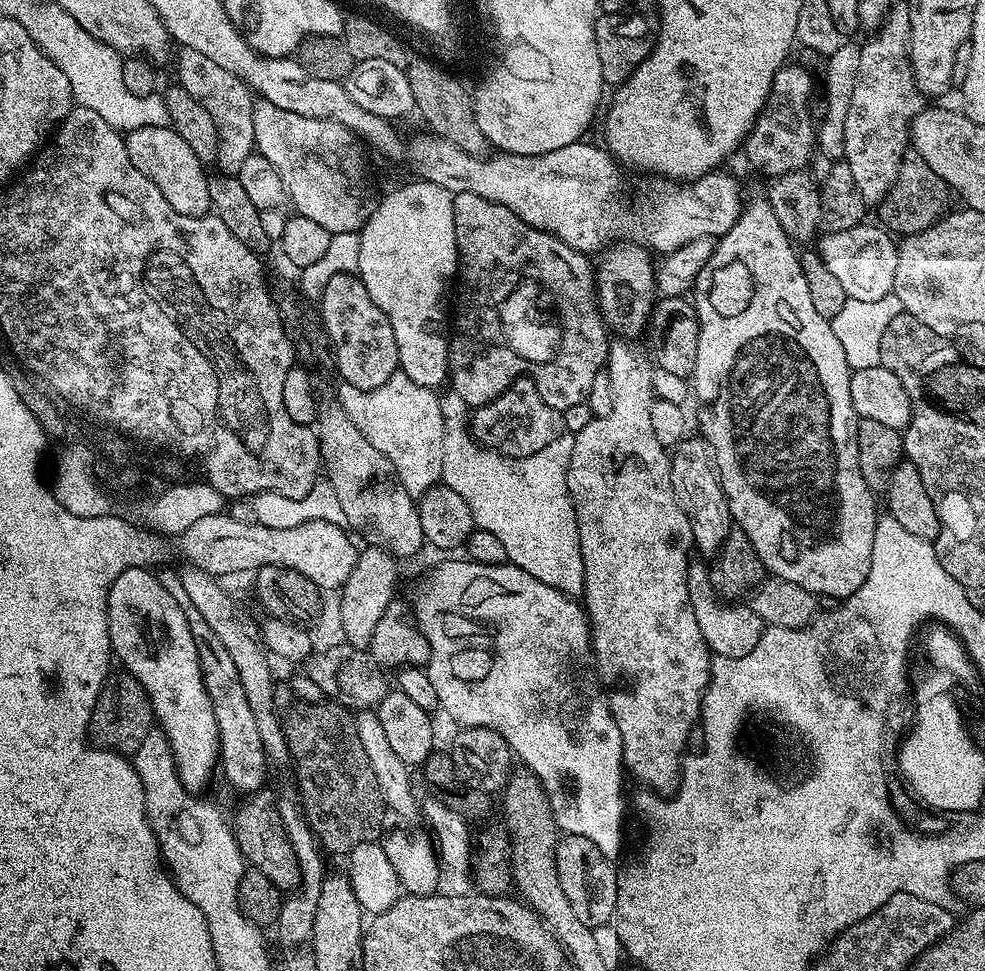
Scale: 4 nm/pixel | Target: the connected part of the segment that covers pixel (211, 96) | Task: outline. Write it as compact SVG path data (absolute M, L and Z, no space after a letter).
M180 48L175 53L176 76L179 87L190 94L214 118L218 126L218 154L215 167L224 174L238 174L242 162L254 155L256 139L254 138L254 93L248 85L242 83L230 70L222 70L206 54L198 50Z

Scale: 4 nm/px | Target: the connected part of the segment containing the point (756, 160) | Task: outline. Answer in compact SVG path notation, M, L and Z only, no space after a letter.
M788 62L774 74L770 94L756 116L752 129L744 139L742 152L760 172L775 178L804 168L814 155L816 128L814 116L808 113L808 95L812 92L813 77L799 63Z

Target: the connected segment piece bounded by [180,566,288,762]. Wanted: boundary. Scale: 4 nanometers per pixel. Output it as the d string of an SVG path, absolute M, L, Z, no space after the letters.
M188 566L185 569L180 572L183 588L193 600L194 606L198 606L203 620L210 625L210 630L214 630L222 646L226 646L234 666L238 666L238 674L242 678L243 689L246 690L246 700L250 702L250 710L254 710L254 722L258 722L258 734L262 737L262 746L269 761L287 761L288 743L276 711L277 685L272 684L272 668L268 665L270 656L260 641L261 625L252 621L251 614L220 585L223 583L217 577L203 572L200 568Z

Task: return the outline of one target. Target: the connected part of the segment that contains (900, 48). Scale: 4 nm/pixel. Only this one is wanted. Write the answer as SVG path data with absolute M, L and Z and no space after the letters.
M893 3L892 9L885 14L880 27L869 36L872 37L859 45L861 58L858 65L857 86L854 88L853 97L850 98L850 114L846 118L843 163L850 166L850 174L854 174L858 194L862 194L865 205L876 206L883 200L890 186L896 182L896 175L900 173L900 164L904 161L904 153L910 148L912 119L925 108L926 97L918 90L912 73L912 63L908 57L910 14L907 3Z

